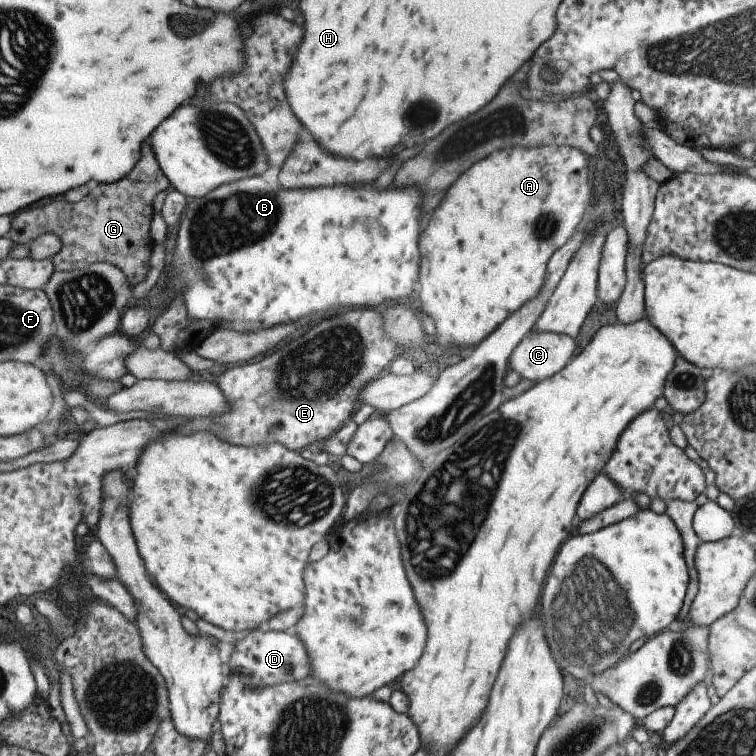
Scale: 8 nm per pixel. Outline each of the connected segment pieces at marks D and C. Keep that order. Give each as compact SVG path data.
M257 628L249 630L246 637L235 641L228 661L223 665L225 672L235 674L239 682L247 688L261 686L277 686L283 682L306 680L309 677L309 656L303 644L293 633L284 631L261 631Z
M529 331L509 354L507 365L521 379L537 382L559 372L573 356L575 342L567 334Z

